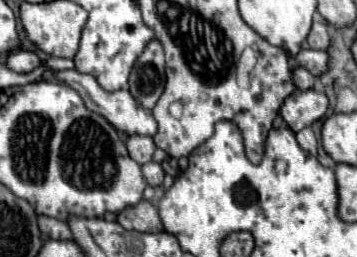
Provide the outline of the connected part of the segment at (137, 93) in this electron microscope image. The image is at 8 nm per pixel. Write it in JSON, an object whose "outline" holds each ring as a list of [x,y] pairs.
{"outline":[[[151,39],[145,51],[135,61],[129,75],[129,93],[143,105],[153,109],[165,87],[165,59],[163,47],[157,39]]]}

